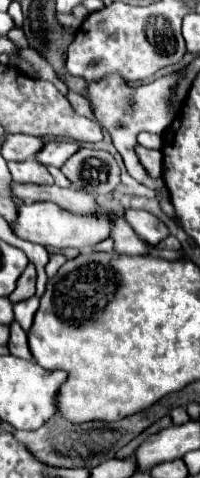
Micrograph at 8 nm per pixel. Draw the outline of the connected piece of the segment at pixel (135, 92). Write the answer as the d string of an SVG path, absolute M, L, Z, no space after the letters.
M171 73L171 75L165 75L165 77L155 79L153 83L129 87L121 75L105 75L99 81L87 83L87 93L85 93L85 99L91 103L91 111L93 111L95 119L111 135L113 145L121 153L129 175L133 179L137 179L139 183L143 183L145 187L153 189L157 193L157 199L161 203L161 209L169 217L173 217L173 219L177 219L177 215L175 215L175 207L169 201L169 193L165 189L165 183L161 181L161 177L151 177L145 171L145 167L141 165L141 161L139 161L139 157L135 153L135 145L137 145L137 133L141 133L141 131L163 133L163 129L169 127L169 123L173 121L175 111L171 109L169 97L173 97L173 89L175 89L175 81L177 79L179 77L175 77L175 73Z

